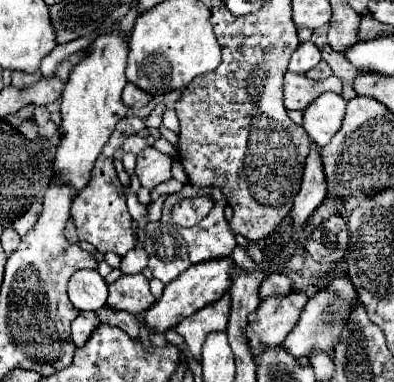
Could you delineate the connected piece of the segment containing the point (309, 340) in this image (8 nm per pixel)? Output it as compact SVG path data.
M347 273L327 281L327 285L323 289L319 289L313 297L309 297L307 305L301 311L299 321L295 323L289 337L283 341L285 347L289 347L289 351L297 357L311 357L313 351L331 353L335 349L335 345L339 343L341 331L347 325L347 321L353 313L353 307L359 305L357 299L359 299L359 295L357 295L357 291L355 291L355 287L353 287Z

